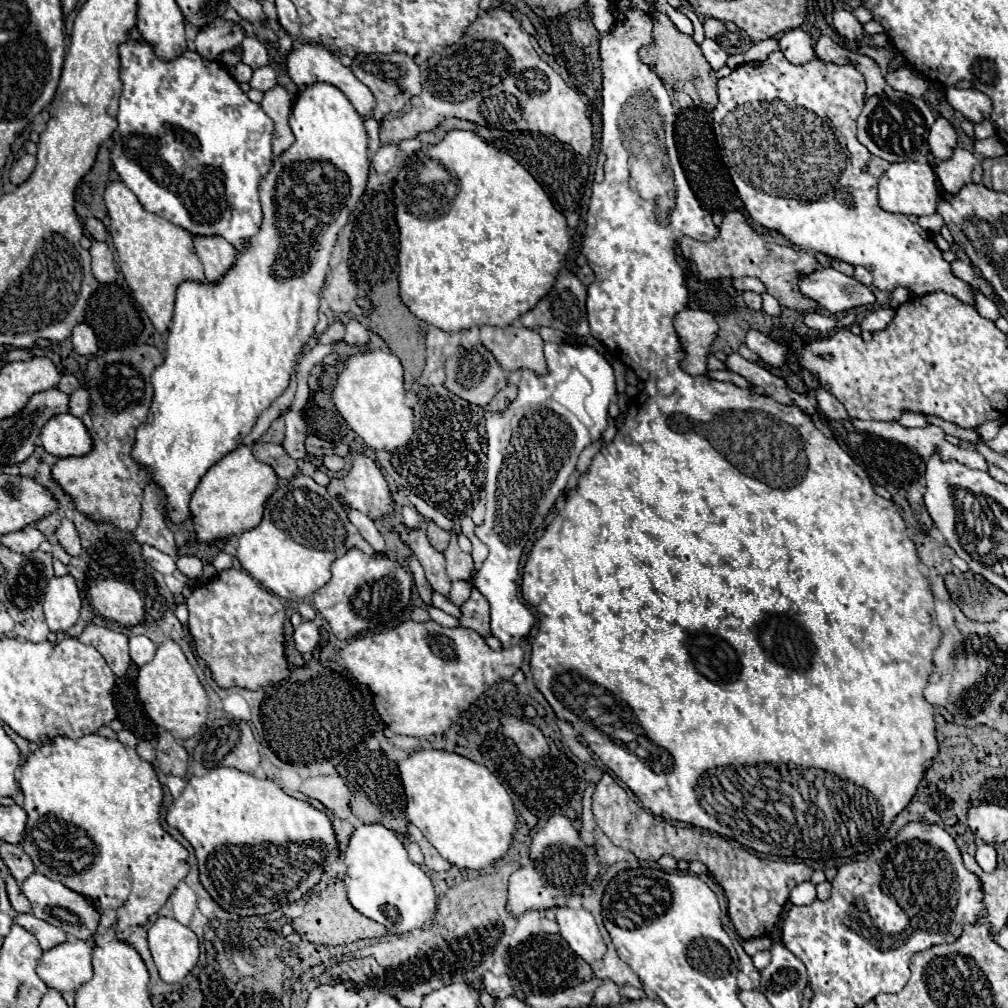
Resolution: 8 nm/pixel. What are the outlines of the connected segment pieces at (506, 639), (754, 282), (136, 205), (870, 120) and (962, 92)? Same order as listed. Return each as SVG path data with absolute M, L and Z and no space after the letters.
M546 343L544 353L546 353L550 373L542 377L528 369L520 371L522 377L518 383L516 401L512 401L504 413L486 413L486 433L488 433L486 437L488 439L486 519L480 527L476 527L476 535L482 543L488 545L490 553L486 561L482 563L482 569L474 577L474 587L478 587L480 593L486 595L490 603L492 633L502 641L504 649L518 645L530 633L536 621L534 613L518 597L518 565L520 565L524 547L532 539L536 529L544 523L544 517L552 511L560 493L566 489L568 479L576 467L576 461L582 449L588 447L592 441L600 439L602 431L608 427L608 405L618 399L614 369L596 349Z
M740 277L740 279L730 279L732 285L740 291L756 291L756 293L764 293L764 285L760 279L754 279L754 277Z
M122 181L108 185L104 201L110 217L110 235L124 279L130 285L136 303L146 311L156 331L164 333L172 321L178 285L184 281L206 281L204 269L192 245L192 237L188 231L172 225L170 221L144 211L136 195Z
M888 87L882 95L866 101L862 115L858 117L858 141L876 157L882 157L890 163L896 161L918 161L920 155L928 155L928 129L936 117L924 99L916 99L908 93L894 91Z
M946 87L946 101L954 107L954 111L958 111L964 119L968 119L972 123L990 119L992 101L988 95L984 95L976 89Z

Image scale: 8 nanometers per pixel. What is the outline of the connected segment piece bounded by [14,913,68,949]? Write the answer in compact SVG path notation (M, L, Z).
M24 913L24 915L16 915L14 923L22 925L26 931L30 931L38 941L42 949L52 949L64 941L68 941L68 935L62 929L56 929L54 925L48 925L46 921L40 921L38 917Z

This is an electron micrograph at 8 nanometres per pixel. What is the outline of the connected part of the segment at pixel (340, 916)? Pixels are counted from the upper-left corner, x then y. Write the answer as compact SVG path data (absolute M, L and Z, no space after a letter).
M332 879L328 889L322 895L308 899L304 907L304 915L294 919L292 927L304 939L308 939L310 943L318 943L318 945L342 945L342 943L354 943L358 939L378 939L388 933L384 925L364 917L350 905L344 883L340 879Z

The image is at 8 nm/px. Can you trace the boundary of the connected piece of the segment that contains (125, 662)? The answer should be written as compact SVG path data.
M88 625L84 633L78 637L78 641L96 647L106 659L108 667L118 677L126 675L130 667L130 655L128 655L128 637L124 633L118 633L100 625Z

